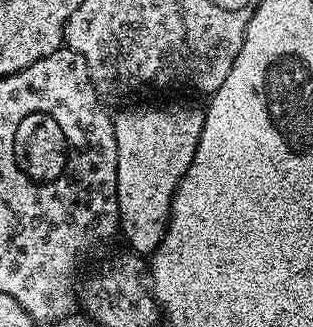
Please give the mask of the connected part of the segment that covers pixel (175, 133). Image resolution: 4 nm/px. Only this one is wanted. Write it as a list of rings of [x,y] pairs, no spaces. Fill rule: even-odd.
[[[181,103],[166,111],[121,111],[113,115],[113,128],[117,142],[117,200],[119,201],[120,238],[129,242],[128,250],[142,257],[152,256],[165,236],[169,209],[179,181],[187,173],[203,133],[204,110]]]

